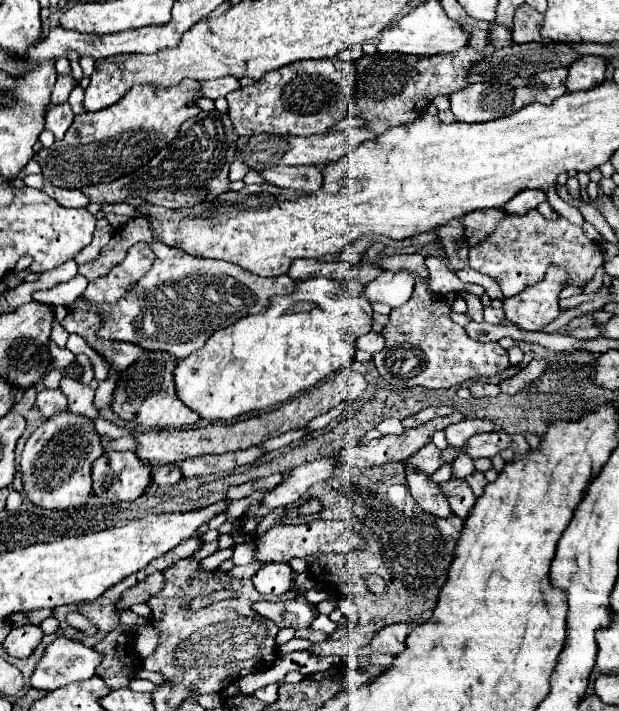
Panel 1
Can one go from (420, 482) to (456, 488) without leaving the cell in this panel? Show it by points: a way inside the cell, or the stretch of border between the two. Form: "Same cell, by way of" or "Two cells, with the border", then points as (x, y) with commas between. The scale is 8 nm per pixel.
Two cells, with the border (440, 484), (443, 493), (447, 496), (449, 507), (451, 508), (452, 512)

